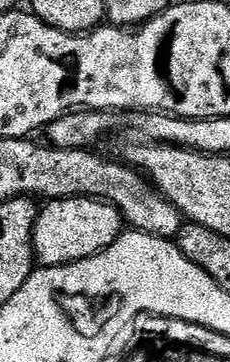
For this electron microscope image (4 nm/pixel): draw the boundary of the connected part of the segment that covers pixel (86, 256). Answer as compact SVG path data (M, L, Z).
M109 204L90 205L94 206L82 206L79 210L46 210L39 216L38 222L36 218L32 245L39 267L58 270L61 266L74 266L77 262L86 264L115 245L114 237L120 225L119 212Z

